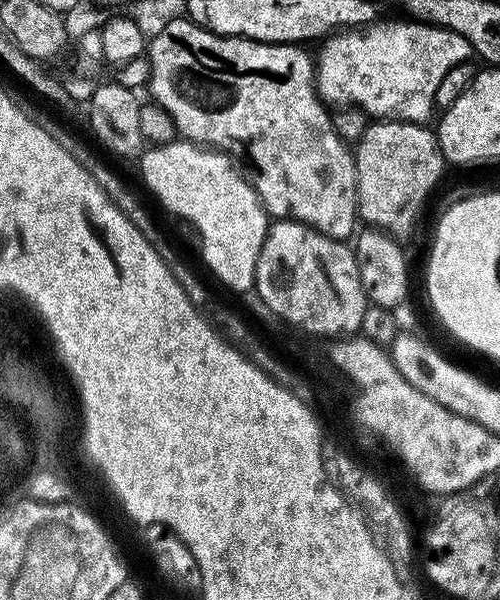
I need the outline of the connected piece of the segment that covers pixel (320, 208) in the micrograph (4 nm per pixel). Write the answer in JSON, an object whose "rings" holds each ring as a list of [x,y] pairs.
{"rings":[[[182,19],[182,21],[169,21],[157,34],[150,36],[147,41],[147,56],[149,59],[149,83],[147,86],[147,93],[150,93],[152,100],[159,107],[163,107],[163,111],[167,111],[171,115],[171,119],[175,119],[175,127],[178,134],[184,140],[190,143],[196,143],[202,147],[212,147],[214,150],[220,151],[233,158],[234,162],[239,163],[243,170],[244,176],[247,178],[253,190],[257,192],[258,199],[261,200],[261,205],[265,209],[266,214],[273,219],[288,219],[291,221],[301,221],[304,225],[311,225],[318,229],[323,235],[334,237],[336,241],[345,241],[354,236],[355,230],[359,225],[359,218],[357,216],[357,163],[355,160],[355,153],[350,146],[345,144],[343,139],[339,139],[339,135],[335,135],[335,127],[333,126],[333,118],[330,110],[327,108],[326,102],[322,101],[321,96],[317,94],[317,87],[315,84],[315,57],[312,52],[308,53],[308,48],[302,47],[300,44],[296,45],[269,45],[265,41],[252,41],[246,37],[220,37],[211,31],[207,31],[203,27],[199,27],[194,21]]]}

